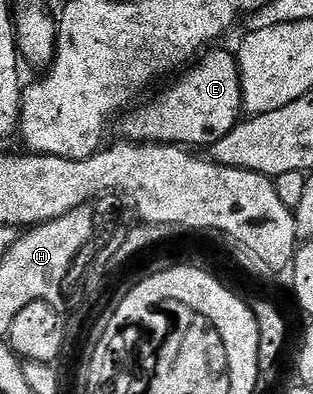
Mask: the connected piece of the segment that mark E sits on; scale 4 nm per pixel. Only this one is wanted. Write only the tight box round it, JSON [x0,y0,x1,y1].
[120,48,242,148]

